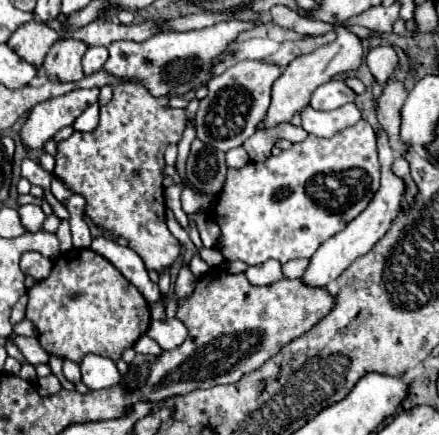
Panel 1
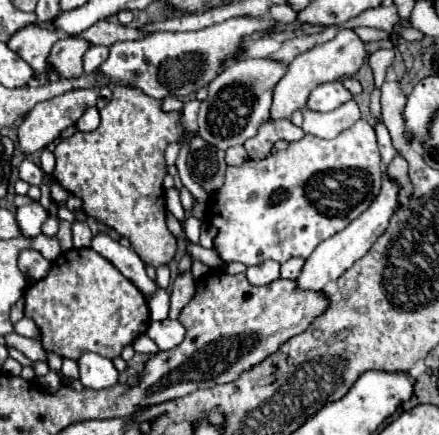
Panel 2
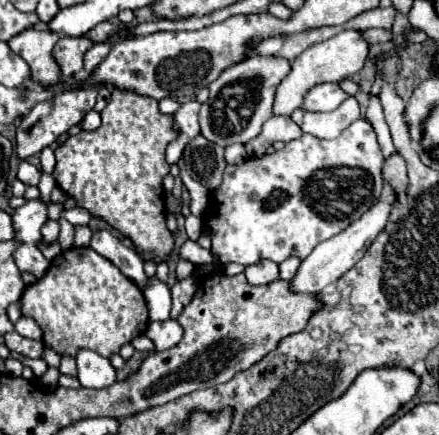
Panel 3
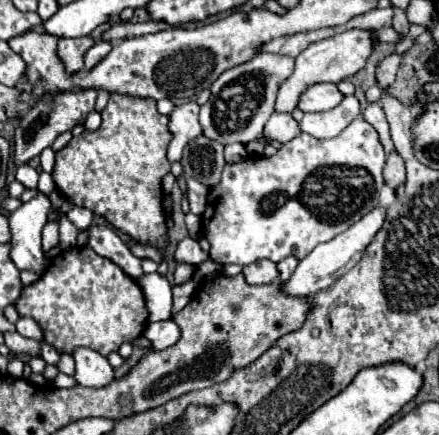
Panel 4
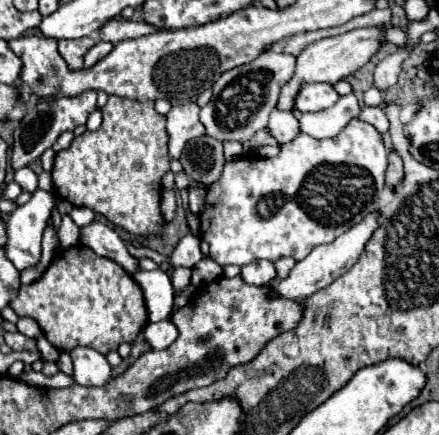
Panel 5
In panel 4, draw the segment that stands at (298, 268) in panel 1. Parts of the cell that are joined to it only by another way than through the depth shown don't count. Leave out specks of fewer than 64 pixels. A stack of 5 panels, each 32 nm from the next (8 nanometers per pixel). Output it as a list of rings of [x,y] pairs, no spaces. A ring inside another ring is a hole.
[[[290,256],[290,258],[284,258],[282,262],[278,262],[278,272],[280,272],[280,280],[290,280],[290,276],[292,276],[292,272],[296,270],[296,266],[298,266],[298,260],[294,258],[294,256]]]

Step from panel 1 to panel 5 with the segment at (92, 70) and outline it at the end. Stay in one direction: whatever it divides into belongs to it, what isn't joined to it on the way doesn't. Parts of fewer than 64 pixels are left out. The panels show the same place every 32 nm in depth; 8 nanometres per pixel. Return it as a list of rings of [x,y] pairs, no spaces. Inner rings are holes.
[[[98,42],[96,46],[92,46],[86,56],[84,56],[84,68],[92,68],[98,60],[102,60],[108,52],[112,50],[112,44],[110,42]]]

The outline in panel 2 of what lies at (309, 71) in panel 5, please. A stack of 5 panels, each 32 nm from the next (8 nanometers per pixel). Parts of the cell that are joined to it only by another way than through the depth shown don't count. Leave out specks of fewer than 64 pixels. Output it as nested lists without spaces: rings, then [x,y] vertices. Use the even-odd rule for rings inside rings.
[[[340,30],[336,34],[334,40],[326,42],[326,44],[320,44],[320,46],[314,46],[312,50],[300,54],[298,58],[294,58],[290,64],[288,64],[288,70],[286,74],[278,80],[278,84],[274,86],[274,100],[272,100],[272,108],[270,108],[270,120],[290,120],[290,116],[296,112],[296,110],[302,110],[308,102],[308,96],[310,92],[324,84],[324,82],[332,82],[332,80],[338,80],[342,78],[344,74],[350,76],[354,72],[358,72],[358,68],[362,66],[366,58],[366,48],[364,48],[364,42],[352,32],[352,30]]]

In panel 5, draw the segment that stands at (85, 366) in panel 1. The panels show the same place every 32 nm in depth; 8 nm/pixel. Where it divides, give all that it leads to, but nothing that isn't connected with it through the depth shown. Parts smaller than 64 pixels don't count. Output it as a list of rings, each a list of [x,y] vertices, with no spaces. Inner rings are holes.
[[[74,348],[70,352],[74,362],[72,378],[80,386],[102,386],[112,380],[112,368],[108,360],[94,348]]]

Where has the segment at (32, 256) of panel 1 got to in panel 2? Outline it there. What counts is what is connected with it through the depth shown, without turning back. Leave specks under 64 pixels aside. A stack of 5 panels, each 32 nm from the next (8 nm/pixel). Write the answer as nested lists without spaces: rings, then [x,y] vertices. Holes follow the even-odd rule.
[[[24,250],[24,252],[20,252],[20,256],[18,256],[18,268],[26,274],[26,276],[30,276],[30,278],[34,278],[34,280],[42,280],[42,278],[46,278],[46,274],[50,272],[50,268],[52,268],[52,262],[48,262],[40,252],[36,252],[36,250]]]

